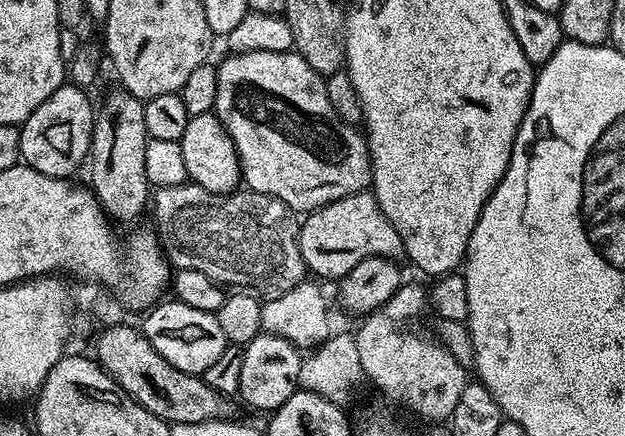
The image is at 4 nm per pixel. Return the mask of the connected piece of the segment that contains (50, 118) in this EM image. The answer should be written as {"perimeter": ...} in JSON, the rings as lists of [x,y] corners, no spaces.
{"perimeter":[[[65,82],[60,88],[53,90],[53,94],[49,94],[49,98],[45,98],[45,102],[41,102],[37,110],[33,110],[33,114],[29,114],[29,118],[23,121],[19,128],[22,163],[46,176],[67,178],[82,160],[84,163],[88,159],[91,150],[91,132],[95,129],[97,110],[95,112],[87,95],[84,89],[78,88],[73,83]]]}

